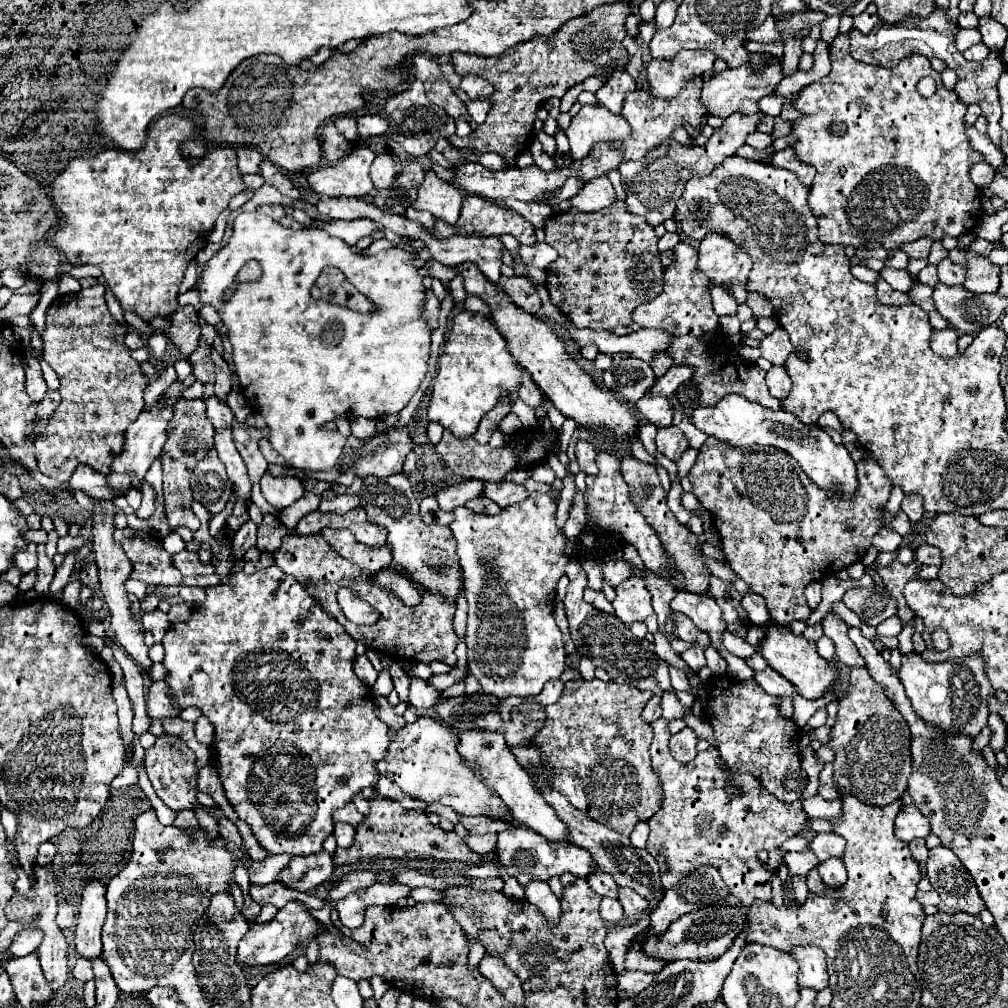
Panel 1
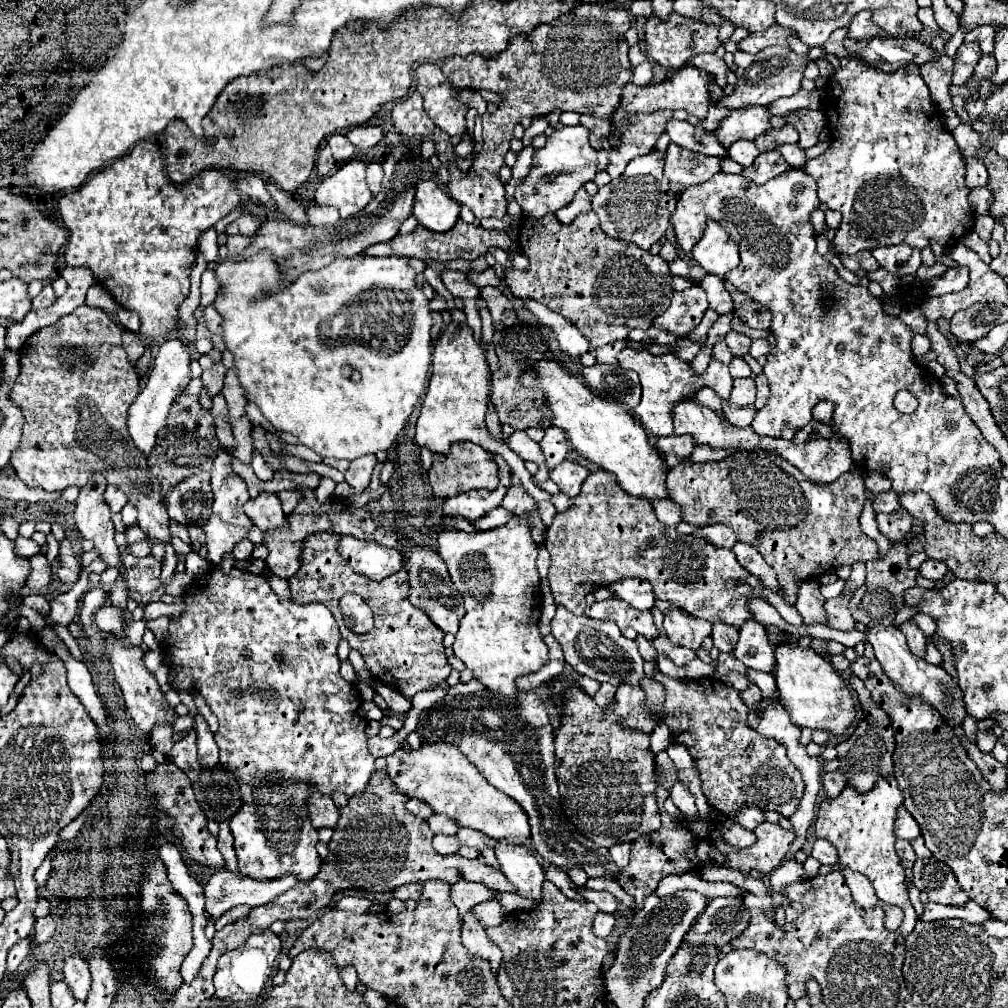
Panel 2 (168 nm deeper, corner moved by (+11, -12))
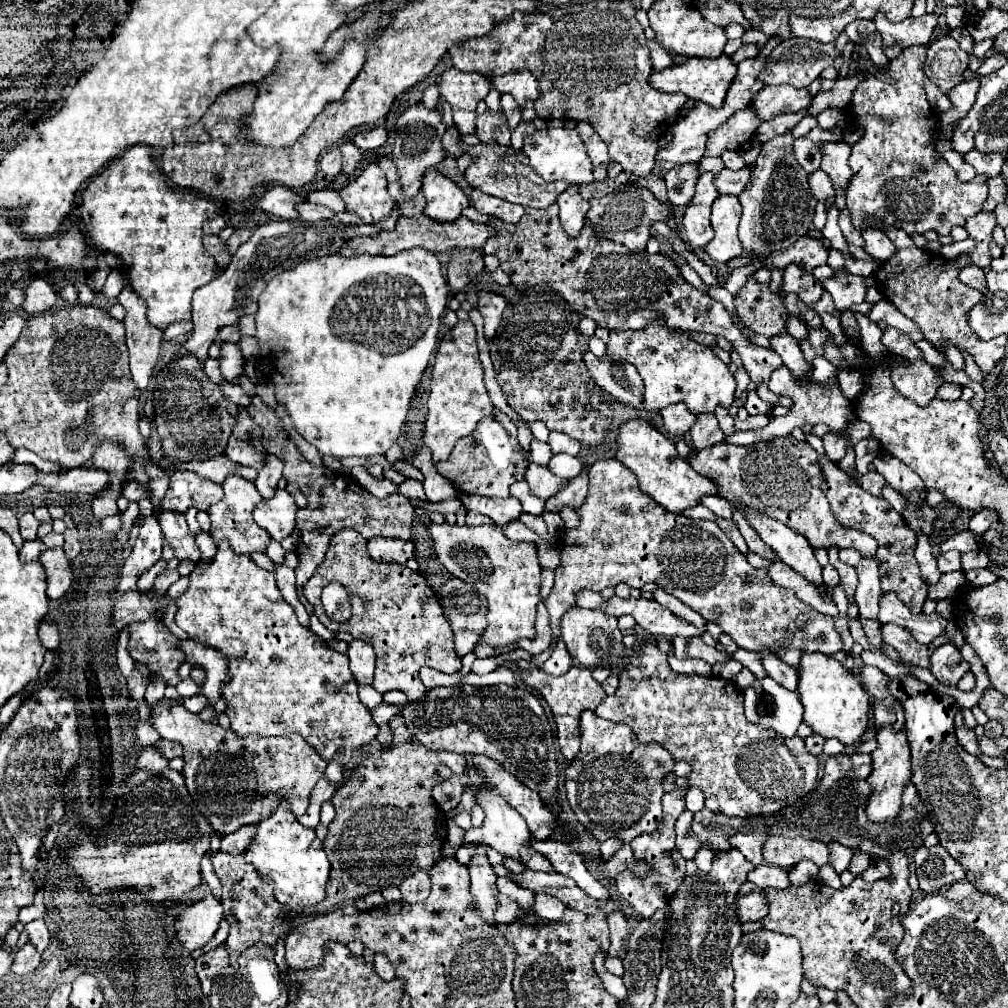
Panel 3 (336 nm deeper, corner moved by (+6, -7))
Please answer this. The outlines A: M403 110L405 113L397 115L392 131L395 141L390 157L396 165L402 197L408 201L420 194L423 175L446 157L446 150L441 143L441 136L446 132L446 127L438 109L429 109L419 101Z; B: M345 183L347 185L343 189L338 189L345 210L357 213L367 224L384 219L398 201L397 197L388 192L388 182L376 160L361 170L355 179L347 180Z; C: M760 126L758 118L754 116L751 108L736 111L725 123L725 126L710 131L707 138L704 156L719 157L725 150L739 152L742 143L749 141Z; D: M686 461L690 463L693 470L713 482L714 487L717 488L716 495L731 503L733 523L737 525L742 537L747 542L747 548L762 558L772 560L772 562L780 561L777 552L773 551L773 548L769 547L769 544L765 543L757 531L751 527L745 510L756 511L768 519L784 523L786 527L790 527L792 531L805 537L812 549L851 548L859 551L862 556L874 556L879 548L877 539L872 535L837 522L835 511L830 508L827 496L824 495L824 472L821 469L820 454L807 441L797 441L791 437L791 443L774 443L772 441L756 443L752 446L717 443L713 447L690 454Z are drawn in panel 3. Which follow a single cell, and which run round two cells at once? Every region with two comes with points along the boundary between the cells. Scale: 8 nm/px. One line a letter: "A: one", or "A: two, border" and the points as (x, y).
A: one
B: one
C: one
D: one

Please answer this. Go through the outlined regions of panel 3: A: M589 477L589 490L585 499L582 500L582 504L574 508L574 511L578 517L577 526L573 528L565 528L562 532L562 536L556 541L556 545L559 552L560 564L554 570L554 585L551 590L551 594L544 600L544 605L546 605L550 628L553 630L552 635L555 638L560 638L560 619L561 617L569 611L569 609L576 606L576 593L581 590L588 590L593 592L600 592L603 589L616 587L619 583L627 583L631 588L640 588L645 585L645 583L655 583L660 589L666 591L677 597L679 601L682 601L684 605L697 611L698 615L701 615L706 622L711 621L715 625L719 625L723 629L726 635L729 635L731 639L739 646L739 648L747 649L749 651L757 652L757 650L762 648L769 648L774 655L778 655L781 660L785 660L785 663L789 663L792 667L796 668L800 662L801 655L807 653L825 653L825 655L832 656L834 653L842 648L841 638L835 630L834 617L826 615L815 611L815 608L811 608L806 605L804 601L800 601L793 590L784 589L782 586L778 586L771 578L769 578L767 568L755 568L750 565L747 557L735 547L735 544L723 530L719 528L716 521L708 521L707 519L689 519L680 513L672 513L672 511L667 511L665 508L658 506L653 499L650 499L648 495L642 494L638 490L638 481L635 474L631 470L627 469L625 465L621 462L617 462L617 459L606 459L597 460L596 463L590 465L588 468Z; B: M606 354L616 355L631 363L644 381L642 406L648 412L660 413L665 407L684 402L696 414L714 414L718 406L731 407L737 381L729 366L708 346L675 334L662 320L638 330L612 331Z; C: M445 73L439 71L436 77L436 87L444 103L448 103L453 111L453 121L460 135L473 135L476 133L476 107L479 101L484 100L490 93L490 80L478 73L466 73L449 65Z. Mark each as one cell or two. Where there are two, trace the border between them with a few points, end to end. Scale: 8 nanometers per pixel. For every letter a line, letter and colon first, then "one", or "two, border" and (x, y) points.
A: one
B: one
C: one

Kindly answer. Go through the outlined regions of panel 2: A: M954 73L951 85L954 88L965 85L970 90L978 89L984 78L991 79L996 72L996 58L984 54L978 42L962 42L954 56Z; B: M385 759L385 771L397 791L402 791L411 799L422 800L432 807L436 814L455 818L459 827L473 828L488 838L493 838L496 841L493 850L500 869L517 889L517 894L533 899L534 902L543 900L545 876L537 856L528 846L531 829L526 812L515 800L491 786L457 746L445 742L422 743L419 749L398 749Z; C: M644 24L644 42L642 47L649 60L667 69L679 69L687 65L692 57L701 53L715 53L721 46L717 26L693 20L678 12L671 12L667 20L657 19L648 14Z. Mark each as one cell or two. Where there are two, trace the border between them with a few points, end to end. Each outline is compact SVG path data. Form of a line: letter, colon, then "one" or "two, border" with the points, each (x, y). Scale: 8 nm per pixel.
A: two, border (983, 53), (975, 65), (972, 75), (965, 84)
B: two, border (496, 841), (500, 838), (505, 838), (512, 843), (527, 844)
C: one

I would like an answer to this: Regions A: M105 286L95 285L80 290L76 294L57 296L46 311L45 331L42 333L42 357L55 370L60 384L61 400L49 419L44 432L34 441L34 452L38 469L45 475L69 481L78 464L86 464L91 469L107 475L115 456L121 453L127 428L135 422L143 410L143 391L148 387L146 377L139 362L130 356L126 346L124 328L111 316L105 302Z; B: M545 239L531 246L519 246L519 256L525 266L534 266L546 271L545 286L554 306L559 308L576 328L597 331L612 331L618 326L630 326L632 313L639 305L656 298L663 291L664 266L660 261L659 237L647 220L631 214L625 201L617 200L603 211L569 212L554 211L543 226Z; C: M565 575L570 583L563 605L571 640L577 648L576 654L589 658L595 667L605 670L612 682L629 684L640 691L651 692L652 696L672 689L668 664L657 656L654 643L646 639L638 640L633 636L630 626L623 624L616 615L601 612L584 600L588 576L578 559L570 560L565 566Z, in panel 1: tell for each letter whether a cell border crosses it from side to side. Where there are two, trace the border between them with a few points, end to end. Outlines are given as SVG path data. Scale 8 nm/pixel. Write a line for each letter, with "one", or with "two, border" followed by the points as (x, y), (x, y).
A: one
B: two, border (544, 242), (548, 243), (557, 253), (554, 260), (546, 268), (546, 271)
C: one

